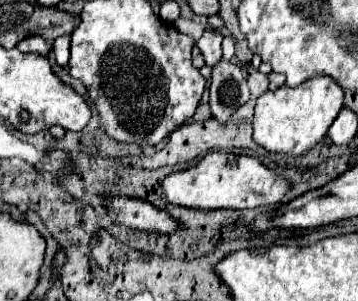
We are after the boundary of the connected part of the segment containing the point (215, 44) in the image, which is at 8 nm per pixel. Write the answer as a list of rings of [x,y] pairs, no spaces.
[[[206,29],[202,33],[202,37],[198,39],[198,49],[202,51],[204,59],[206,59],[206,65],[214,67],[214,63],[218,63],[222,59],[222,33],[216,31],[216,29]]]

